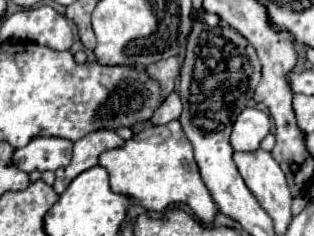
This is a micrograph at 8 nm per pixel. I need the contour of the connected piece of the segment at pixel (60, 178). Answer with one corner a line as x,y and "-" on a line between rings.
99,129
93,131
85,137
81,137
79,141
73,143
73,159
67,167
61,167
55,171
55,183
53,189
57,191
57,195
61,195
65,191
65,187
83,171
91,169
97,165
97,157
107,151
107,149
115,149
121,147
125,141
111,129

